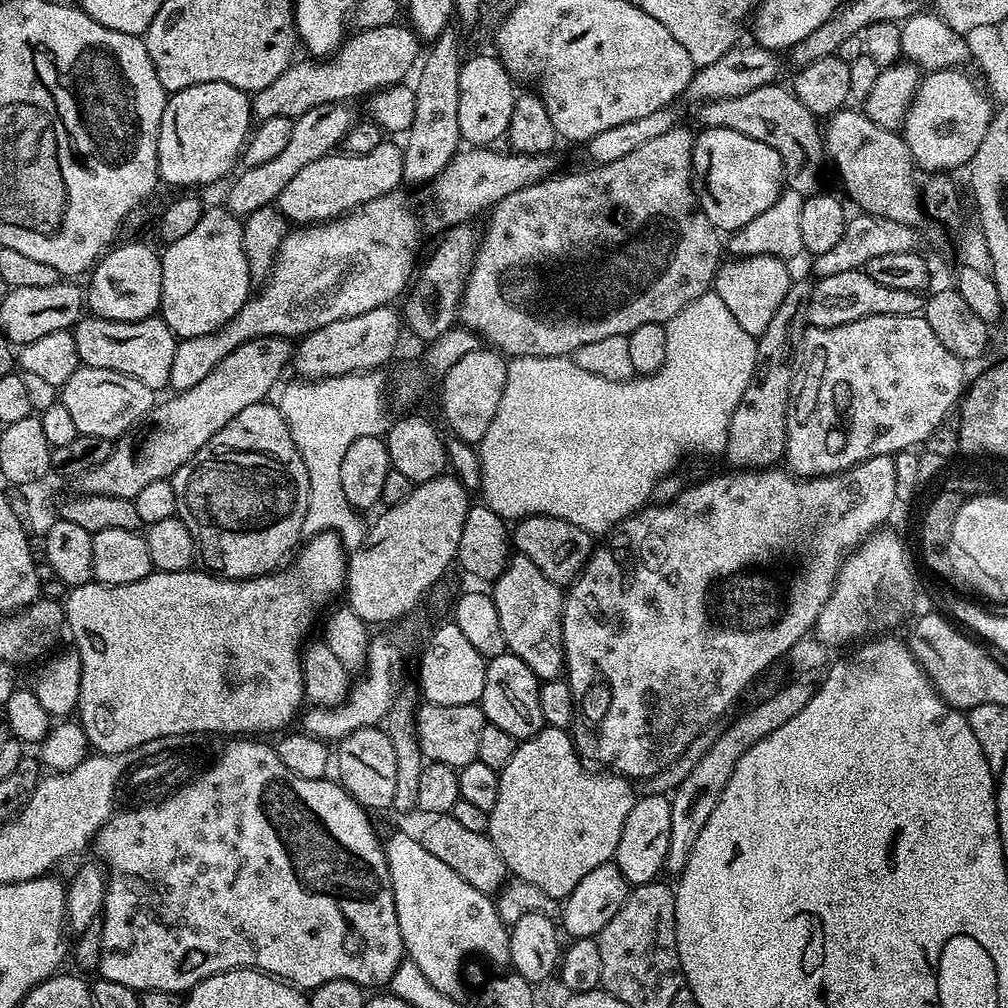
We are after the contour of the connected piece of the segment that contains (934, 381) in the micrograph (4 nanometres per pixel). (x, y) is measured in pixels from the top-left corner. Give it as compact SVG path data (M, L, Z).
M923 315L915 316L867 316L854 322L846 322L842 326L833 328L809 327L804 334L802 345L802 364L804 369L798 372L798 387L790 401L788 409L788 425L786 426L786 446L784 447L784 460L787 471L800 478L814 476L831 476L833 472L842 472L845 468L852 468L855 464L861 464L871 456L892 456L895 453L915 449L927 441L928 435L935 430L946 418L948 412L953 411L959 405L965 391L966 379L964 380L965 361L958 359L938 337L934 330L930 330L930 322L924 320Z

